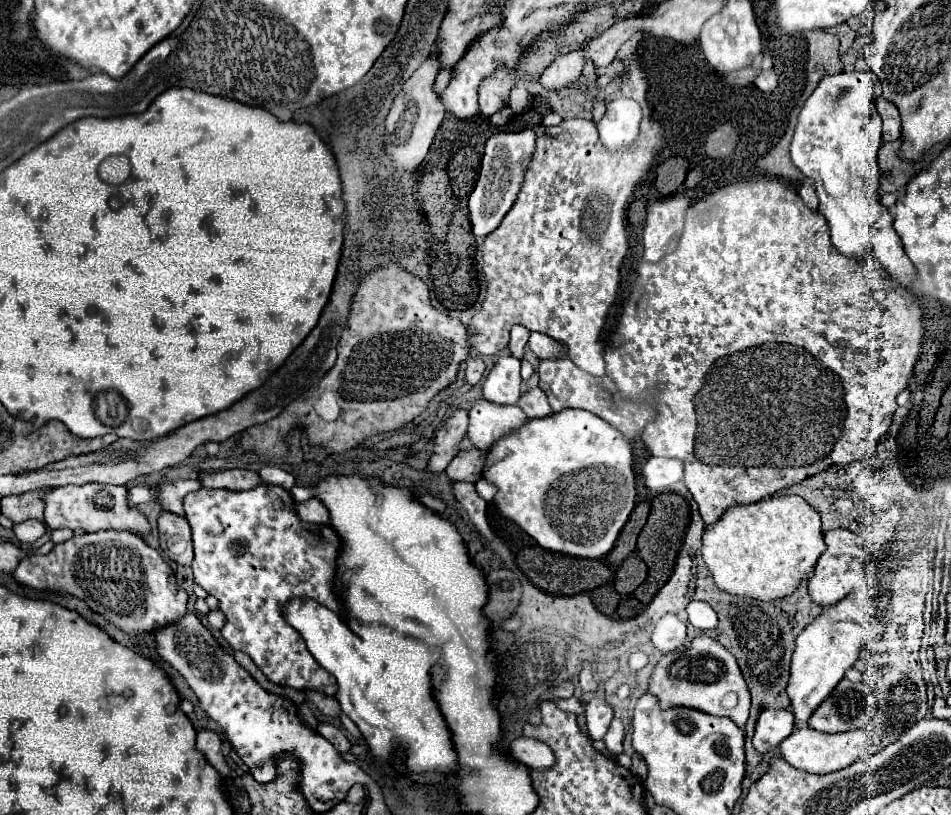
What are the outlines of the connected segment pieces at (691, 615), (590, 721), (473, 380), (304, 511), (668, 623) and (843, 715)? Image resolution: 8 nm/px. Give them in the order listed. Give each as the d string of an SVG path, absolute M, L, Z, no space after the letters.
M692 601L692 603L686 607L686 611L688 611L688 621L690 621L694 627L698 627L698 629L702 629L702 631L716 629L718 617L716 617L714 609L712 609L706 601Z
M590 701L586 705L586 727L592 739L602 739L606 735L614 717L613 707L608 701Z
M470 357L470 359L466 361L466 379L468 379L468 383L470 383L470 385L480 383L480 379L482 379L482 375L484 375L484 369L486 369L486 365L484 365L482 359Z
M310 499L304 503L294 503L298 519L308 521L308 523L328 523L328 511L318 499Z
M664 615L652 633L652 643L658 651L668 653L680 649L686 639L686 623L676 615Z
M842 679L832 695L820 703L810 715L808 727L820 733L844 733L862 729L876 713L876 697L866 691L864 683L850 683Z

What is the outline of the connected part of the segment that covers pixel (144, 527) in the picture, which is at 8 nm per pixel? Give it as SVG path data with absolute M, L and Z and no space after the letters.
M88 483L82 487L66 485L52 491L42 493L42 501L46 503L44 509L44 521L48 529L84 529L84 531L102 531L102 529L116 529L116 531L134 531L142 537L150 533L148 519L138 511L130 509L126 505L128 489L124 485L100 485L100 483Z

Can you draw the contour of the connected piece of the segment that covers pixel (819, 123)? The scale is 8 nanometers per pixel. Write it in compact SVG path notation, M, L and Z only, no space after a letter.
M844 71L838 75L826 75L814 93L808 97L804 103L800 115L798 115L798 125L796 133L790 145L790 157L792 163L808 177L814 181L820 207L818 213L822 213L830 225L832 231L832 243L838 251L844 255L854 255L862 257L864 253L874 255L884 269L890 273L892 279L900 281L906 289L910 289L914 295L920 295L912 289L912 279L916 275L916 269L912 261L906 257L900 239L892 227L892 215L890 211L880 205L878 201L878 163L876 163L876 153L882 145L882 119L874 107L874 95L872 95L872 79L870 73L866 71Z

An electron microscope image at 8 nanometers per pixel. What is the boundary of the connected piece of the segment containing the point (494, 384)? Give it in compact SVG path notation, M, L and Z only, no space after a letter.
M500 357L488 373L482 385L482 393L490 403L514 405L520 397L520 385L520 361L514 357Z

